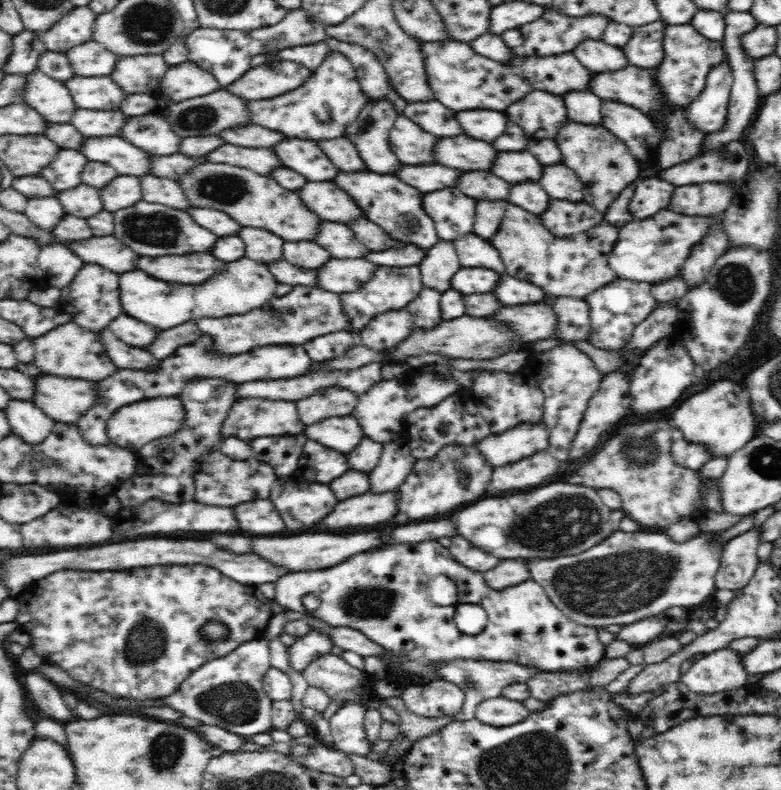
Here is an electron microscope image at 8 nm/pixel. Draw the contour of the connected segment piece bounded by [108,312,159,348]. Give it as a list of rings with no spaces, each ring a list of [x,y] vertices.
[[[124,312],[110,322],[108,329],[118,336],[118,340],[122,340],[127,345],[140,348],[154,342],[159,333],[153,326],[136,320],[136,318],[132,318]]]

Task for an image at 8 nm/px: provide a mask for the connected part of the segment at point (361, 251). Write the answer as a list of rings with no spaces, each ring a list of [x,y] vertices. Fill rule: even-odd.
[[[322,222],[314,242],[326,248],[334,258],[364,259],[369,251],[366,245],[363,245],[356,235],[346,228],[346,224],[338,224],[338,222]]]

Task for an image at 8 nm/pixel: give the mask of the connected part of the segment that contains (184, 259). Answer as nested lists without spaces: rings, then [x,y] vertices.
[[[210,254],[138,258],[138,262],[135,262],[136,270],[146,270],[146,274],[154,278],[178,284],[200,284],[220,272],[224,266],[224,262],[218,262]]]

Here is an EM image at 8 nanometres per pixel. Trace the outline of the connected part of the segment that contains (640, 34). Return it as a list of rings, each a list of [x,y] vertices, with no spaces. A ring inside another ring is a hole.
[[[662,20],[642,26],[642,28],[640,26],[633,28],[630,42],[622,48],[630,65],[654,69],[662,62],[665,28],[666,24]]]

